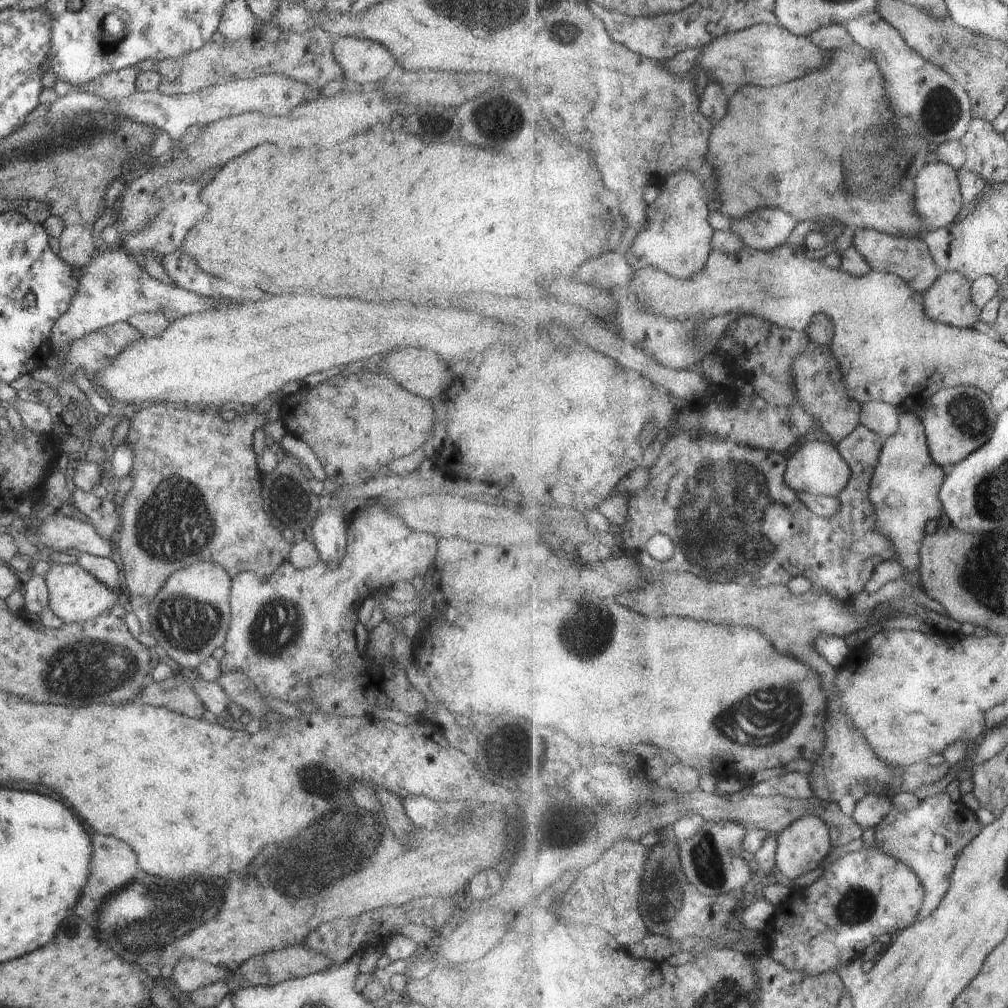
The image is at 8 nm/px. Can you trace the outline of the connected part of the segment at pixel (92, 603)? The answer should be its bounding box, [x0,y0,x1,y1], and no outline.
[43,564,118,623]

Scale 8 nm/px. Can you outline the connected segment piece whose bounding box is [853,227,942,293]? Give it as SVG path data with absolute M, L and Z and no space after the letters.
M856 228L854 244L858 250L870 262L874 271L899 274L910 286L921 293L926 293L937 284L942 271L937 265L937 259L934 258L933 251L929 243L921 238L900 238L885 232L878 232L876 229Z

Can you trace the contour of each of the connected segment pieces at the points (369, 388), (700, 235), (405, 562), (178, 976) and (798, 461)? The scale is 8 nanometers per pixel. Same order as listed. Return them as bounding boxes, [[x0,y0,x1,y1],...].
[[280,372,436,487],[628,169,715,278],[219,500,439,706],[172,960,226,994],[786,440,853,497]]

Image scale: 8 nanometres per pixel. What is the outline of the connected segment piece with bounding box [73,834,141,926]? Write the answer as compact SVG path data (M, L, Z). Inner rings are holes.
M96 834L92 838L92 846L94 846L94 858L90 862L90 874L82 888L84 892L82 892L76 908L73 909L73 914L88 922L90 926L98 926L102 906L111 896L138 880L141 871L138 868L138 858L136 858L134 850L130 850L130 846L126 846L122 840L118 840L114 836Z

